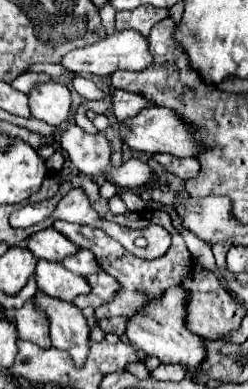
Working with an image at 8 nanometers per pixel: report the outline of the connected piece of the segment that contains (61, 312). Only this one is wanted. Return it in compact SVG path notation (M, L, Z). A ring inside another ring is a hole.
M46 293L34 295L34 307L50 321L50 339L56 349L68 351L80 367L88 355L88 325L82 311L70 301L54 301Z

